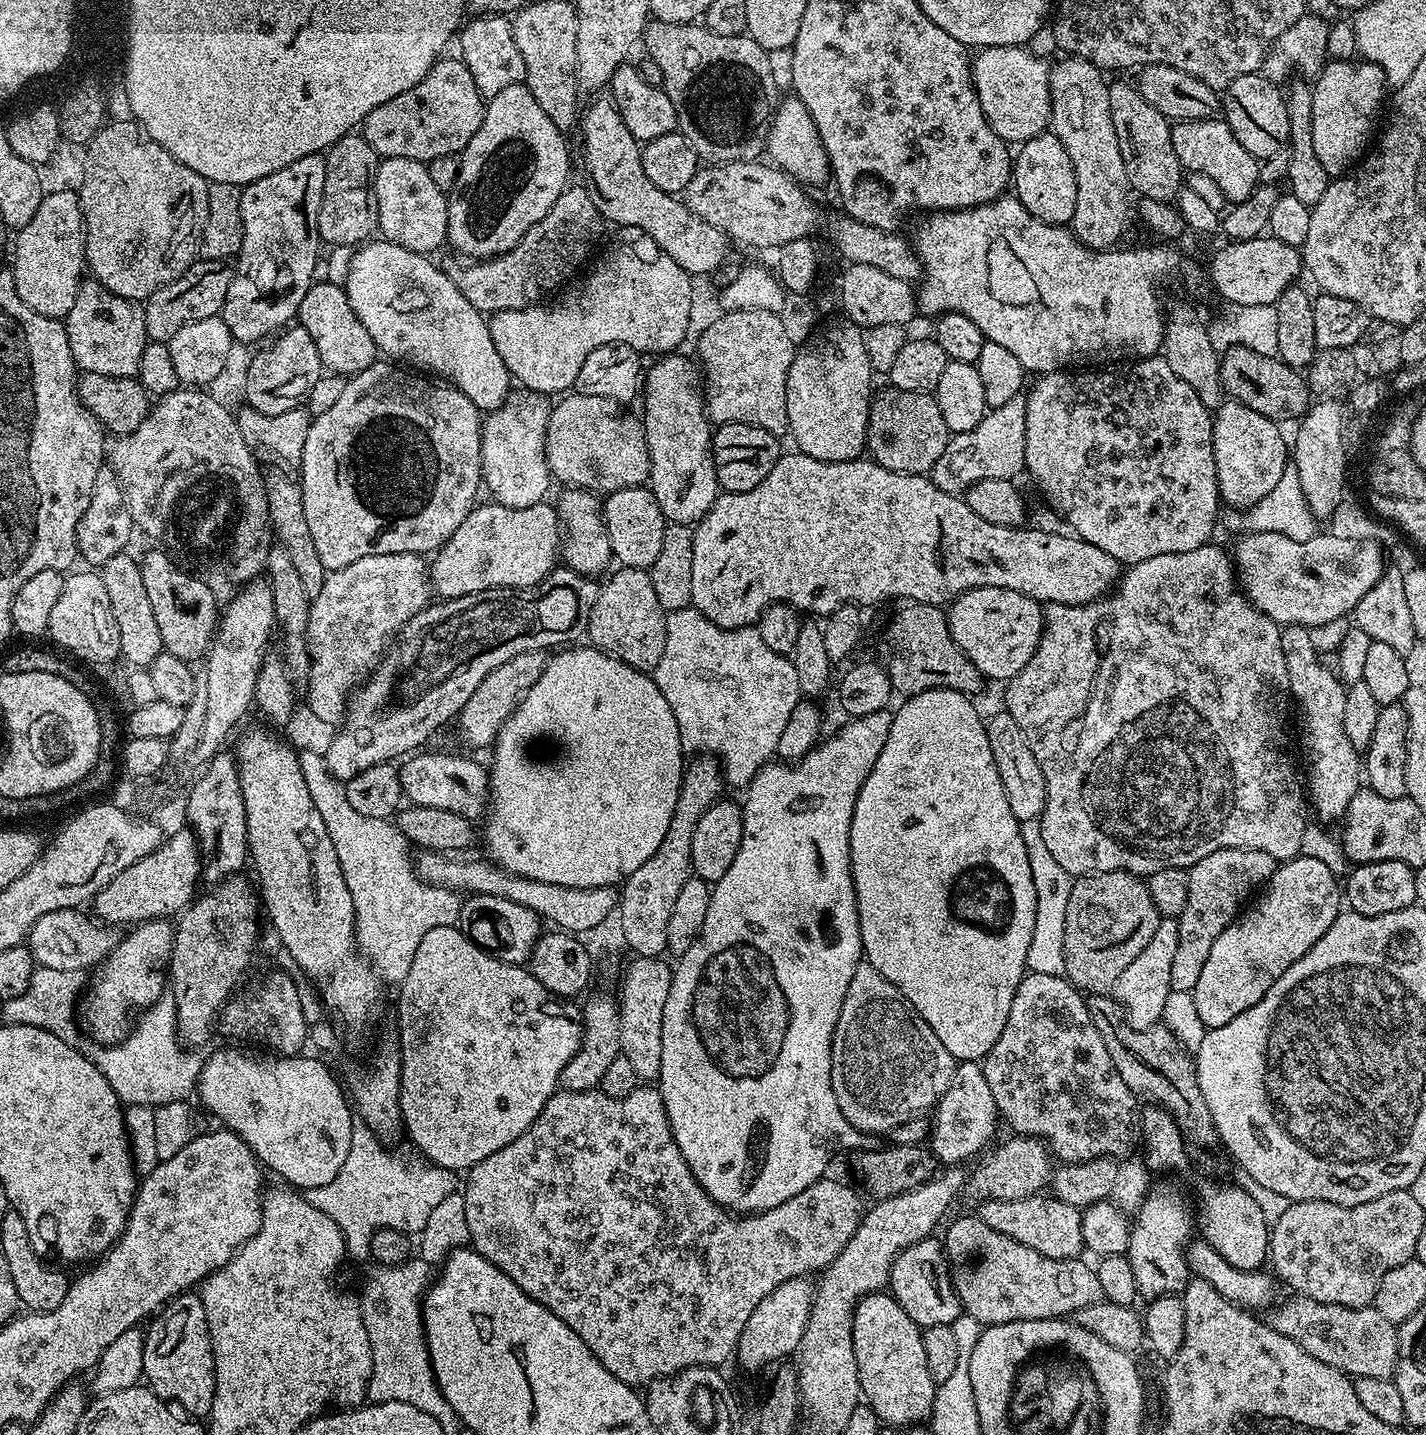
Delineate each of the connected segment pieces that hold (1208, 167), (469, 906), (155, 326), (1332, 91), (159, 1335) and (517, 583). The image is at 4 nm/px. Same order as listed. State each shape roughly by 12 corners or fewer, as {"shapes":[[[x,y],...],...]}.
{"shapes":[[[1222,118],[1172,124],[1188,172],[1233,205],[1260,184],[1260,164]],[[469,895],[458,927],[483,952],[523,965],[542,935],[534,910]],[[200,258],[142,304],[149,341],[220,316],[231,263]],[[1324,64],[1310,131],[1329,177],[1369,151],[1386,104],[1381,68]],[[181,1294],[144,1333],[143,1379],[207,1417],[216,1363],[204,1303]],[[477,503],[430,560],[453,600],[533,588],[557,567],[551,503]]]}

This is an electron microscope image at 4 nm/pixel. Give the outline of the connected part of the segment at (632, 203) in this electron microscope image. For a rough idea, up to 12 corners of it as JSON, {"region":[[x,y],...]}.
{"region":[[611,99],[578,120],[586,187],[605,221],[650,234],[693,278],[728,235],[642,170]]}

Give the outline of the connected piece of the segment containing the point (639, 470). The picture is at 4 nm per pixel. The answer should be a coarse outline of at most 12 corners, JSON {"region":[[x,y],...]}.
{"region":[[573,391],[546,430],[549,473],[607,494],[649,483],[644,421]]}

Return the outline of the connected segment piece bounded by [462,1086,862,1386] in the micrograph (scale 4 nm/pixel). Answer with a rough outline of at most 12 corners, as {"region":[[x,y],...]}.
{"region":[[557,1090],[467,1169],[474,1251],[614,1378],[723,1365],[862,1215],[733,1214],[659,1091]]}

